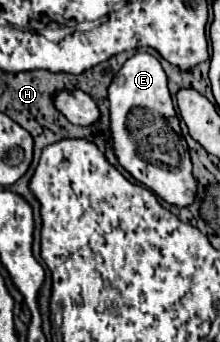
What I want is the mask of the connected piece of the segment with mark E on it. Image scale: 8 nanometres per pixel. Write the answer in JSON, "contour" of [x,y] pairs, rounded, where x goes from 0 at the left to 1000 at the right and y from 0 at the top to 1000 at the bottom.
{"contour":[[[623,152],[514,228],[486,287],[505,298],[514,433],[541,480],[732,585],[795,596],[805,608],[868,602],[895,573],[895,532],[795,304],[759,257],[759,216],[723,175],[668,152]]]}

